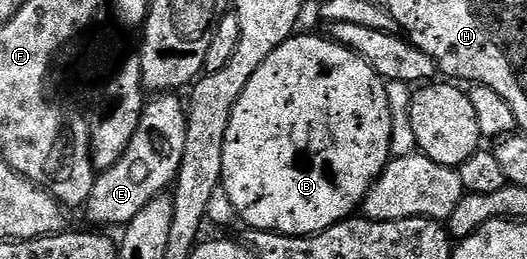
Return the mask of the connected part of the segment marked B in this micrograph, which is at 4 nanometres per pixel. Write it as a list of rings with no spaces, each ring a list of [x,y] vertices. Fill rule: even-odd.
[[[295,34],[290,39],[285,40],[276,50],[272,50],[272,54],[268,54],[268,62],[264,62],[264,66],[260,66],[260,70],[256,70],[256,74],[252,74],[252,82],[248,82],[248,86],[244,86],[244,94],[240,94],[240,102],[236,102],[236,106],[232,110],[232,118],[228,122],[228,134],[224,134],[224,166],[222,167],[222,183],[220,185],[228,194],[228,198],[232,202],[234,211],[239,221],[243,220],[250,230],[259,232],[278,232],[281,236],[314,236],[318,232],[328,230],[333,224],[340,224],[343,220],[351,215],[350,212],[354,207],[356,209],[363,203],[363,200],[369,193],[370,188],[378,180],[378,176],[385,170],[392,157],[390,155],[390,139],[392,138],[392,110],[388,102],[388,90],[386,89],[387,81],[378,76],[374,67],[372,67],[364,57],[358,56],[350,49],[334,43],[325,35],[322,36],[301,36]]]

